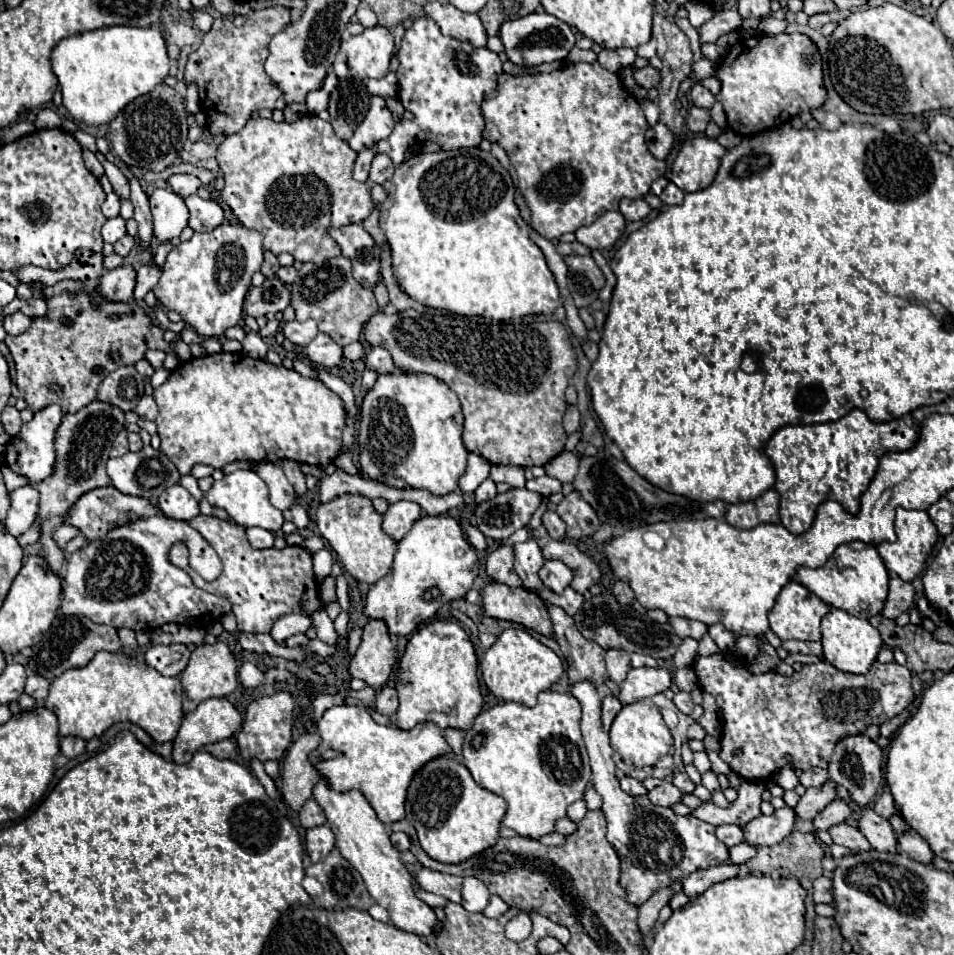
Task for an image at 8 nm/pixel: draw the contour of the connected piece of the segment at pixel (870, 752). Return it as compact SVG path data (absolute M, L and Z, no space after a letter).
M853 734L853 736L845 736L835 744L831 762L829 762L829 778L839 784L845 786L851 792L851 798L859 804L859 806L867 806L869 802L873 802L877 790L881 788L881 764L883 764L883 752L881 748L867 738L867 734Z

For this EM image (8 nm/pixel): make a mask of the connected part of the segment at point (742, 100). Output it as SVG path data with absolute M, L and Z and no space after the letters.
M803 34L753 36L741 40L729 50L715 74L721 80L717 100L721 100L725 108L729 126L741 136L781 126L803 110L819 108L827 98L819 50Z

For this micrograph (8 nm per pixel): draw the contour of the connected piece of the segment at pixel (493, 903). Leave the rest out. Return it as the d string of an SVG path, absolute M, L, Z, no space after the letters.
M491 896L489 898L489 904L487 904L487 908L483 910L483 914L487 916L487 918L499 918L499 916L503 916L507 912L507 904L499 898L499 896Z

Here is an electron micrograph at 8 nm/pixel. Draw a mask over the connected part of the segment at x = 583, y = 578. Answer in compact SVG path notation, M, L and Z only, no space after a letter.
M549 540L543 546L543 556L547 560L561 560L563 564L567 564L573 570L571 588L577 592L589 590L601 578L599 566L585 552L581 552L575 544L567 542L567 540L563 540L563 542Z

